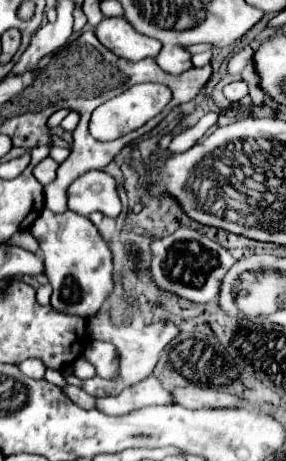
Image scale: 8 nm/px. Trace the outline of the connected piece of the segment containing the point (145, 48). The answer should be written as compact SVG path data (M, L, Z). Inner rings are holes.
M125 17L103 19L95 27L95 35L107 49L111 49L117 57L123 57L127 61L155 57L163 47L161 41L137 33Z

